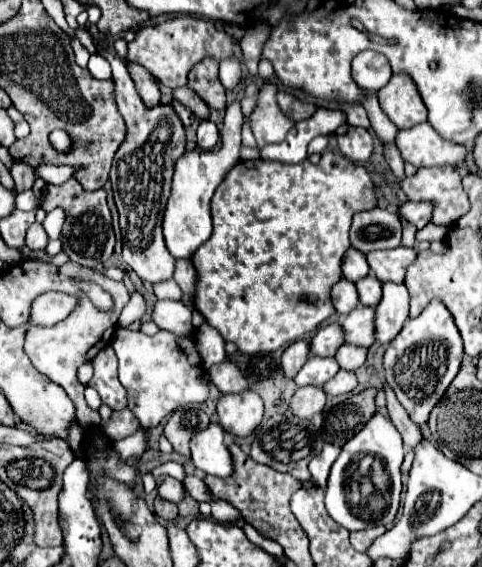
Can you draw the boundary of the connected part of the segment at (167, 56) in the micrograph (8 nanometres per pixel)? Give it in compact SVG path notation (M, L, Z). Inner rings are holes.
M174 16L170 20L164 20L160 24L144 26L136 32L136 38L128 44L128 62L138 62L144 68L148 68L160 84L168 88L180 88L186 84L188 70L204 60L224 60L224 58L242 58L240 44L234 36L230 36L224 30L216 30L212 20L196 18L196 16Z

